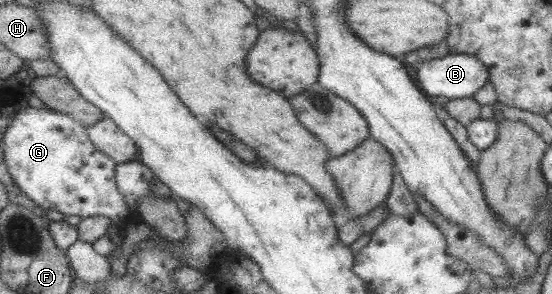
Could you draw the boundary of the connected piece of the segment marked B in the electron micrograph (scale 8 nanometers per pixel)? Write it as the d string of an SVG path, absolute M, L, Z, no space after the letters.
M446 53L438 58L423 60L417 64L416 82L427 96L446 100L472 97L474 92L486 84L486 67L475 56L469 54Z

